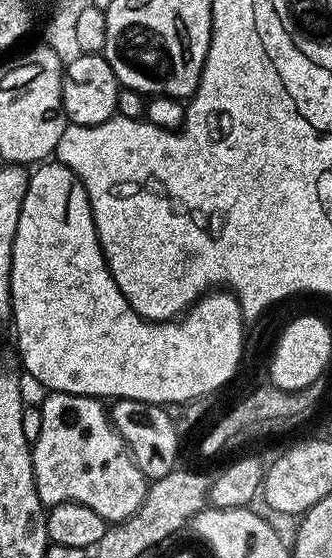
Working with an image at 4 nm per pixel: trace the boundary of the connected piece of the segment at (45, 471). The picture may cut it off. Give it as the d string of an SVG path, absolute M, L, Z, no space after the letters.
M64 391L49 392L46 397L43 402L41 401L39 406L42 417L40 435L38 435L37 439L32 443L31 448L35 487L43 506L53 507L62 503L78 503L94 510L94 513L98 513L99 516L102 516L106 523L120 522L124 519L128 519L140 508L141 504L144 503L148 480L138 469L131 452L125 445L121 435L117 433L116 427L113 426L109 410L105 407L105 404L95 396L66 394Z

